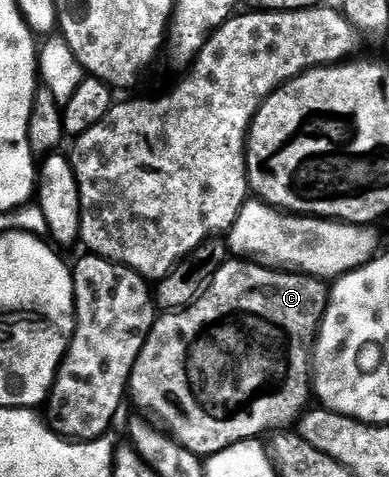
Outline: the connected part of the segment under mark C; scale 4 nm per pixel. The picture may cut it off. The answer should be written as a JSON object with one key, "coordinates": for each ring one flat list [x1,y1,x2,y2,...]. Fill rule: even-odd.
{"coordinates":[[228,260,218,269,216,276,212,276,210,285,191,306,155,317,152,332,148,340,144,340,144,348,140,348,140,356,136,356,136,364,132,368,128,391,129,401,131,403,134,401,134,406,138,409,135,411,153,420,174,441,199,456,209,456,237,442,257,439,260,436,258,434,264,430,268,432,273,428,289,427,307,409,306,401,311,401,312,398,312,347,322,323,322,313,326,310,327,297,327,283,323,279,314,278,311,274,276,270,249,260]]}

